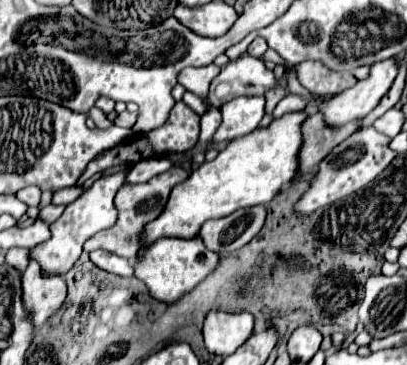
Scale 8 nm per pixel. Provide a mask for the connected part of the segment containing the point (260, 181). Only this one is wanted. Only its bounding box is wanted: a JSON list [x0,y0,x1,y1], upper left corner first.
[140,112,304,252]

